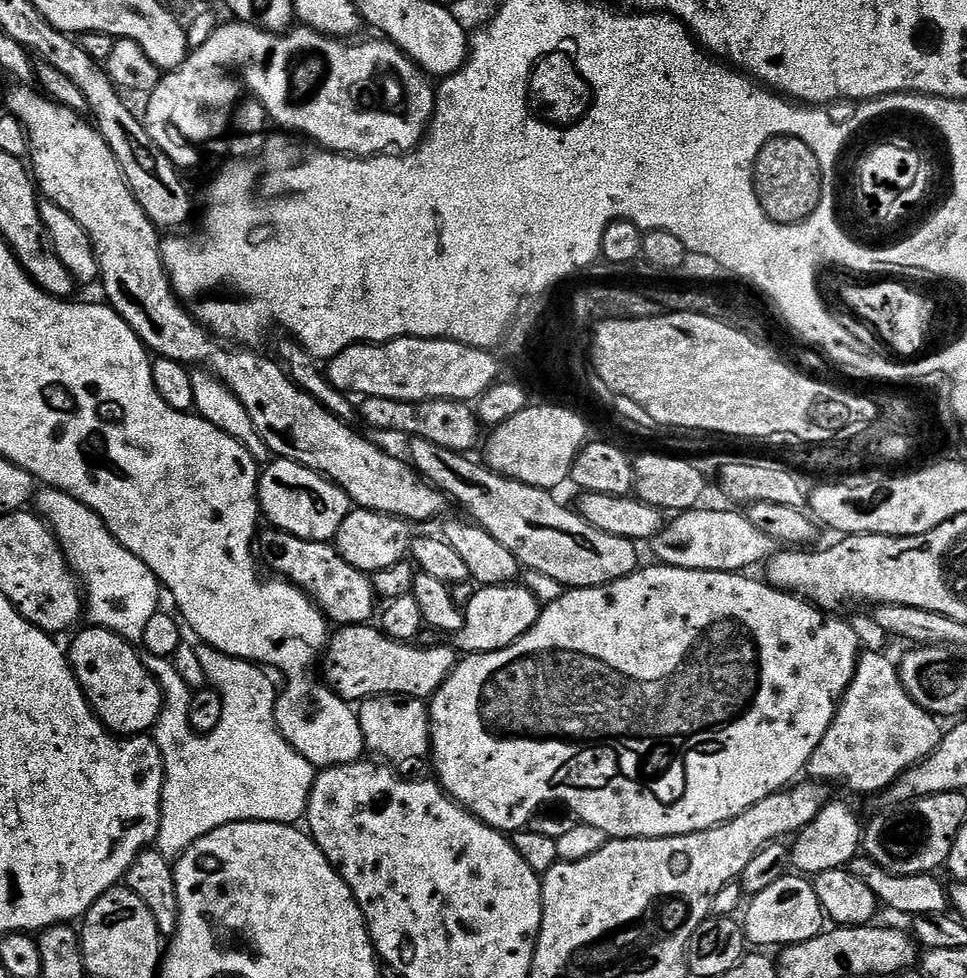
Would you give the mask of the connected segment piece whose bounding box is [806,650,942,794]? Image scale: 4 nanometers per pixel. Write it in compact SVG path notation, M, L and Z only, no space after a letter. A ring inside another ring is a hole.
M861 651L860 658L856 661L856 673L836 707L836 716L830 722L830 730L826 730L822 742L810 758L807 775L812 775L809 777L816 782L837 780L842 787L849 788L852 792L883 793L902 773L915 768L939 747L942 739L940 724L937 717L910 698L902 686L900 670L894 660L880 652Z

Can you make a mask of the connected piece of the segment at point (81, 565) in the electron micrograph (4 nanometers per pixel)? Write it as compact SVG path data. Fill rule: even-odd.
M45 487L35 497L34 504L40 507L39 515L60 543L72 573L80 578L87 621L93 627L110 629L133 644L141 643L147 623L159 611L162 586L150 566L146 566L142 558L130 554L79 495L72 495L71 491L60 492L57 488Z

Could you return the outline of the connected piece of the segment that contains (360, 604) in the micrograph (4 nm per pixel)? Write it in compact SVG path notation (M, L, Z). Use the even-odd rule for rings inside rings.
M267 531L259 533L258 552L262 560L264 555L265 562L276 571L273 573L277 577L287 578L303 590L333 625L368 624L371 621L378 597L372 590L369 573L350 566L350 562L339 556L331 543L303 540L288 532Z

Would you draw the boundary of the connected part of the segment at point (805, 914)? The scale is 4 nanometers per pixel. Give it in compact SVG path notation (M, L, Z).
M789 874L774 882L774 886L766 886L766 890L755 893L747 901L742 923L744 938L749 945L760 950L772 950L775 944L801 944L819 936L825 931L826 917L822 902L818 902L815 883L803 875Z

